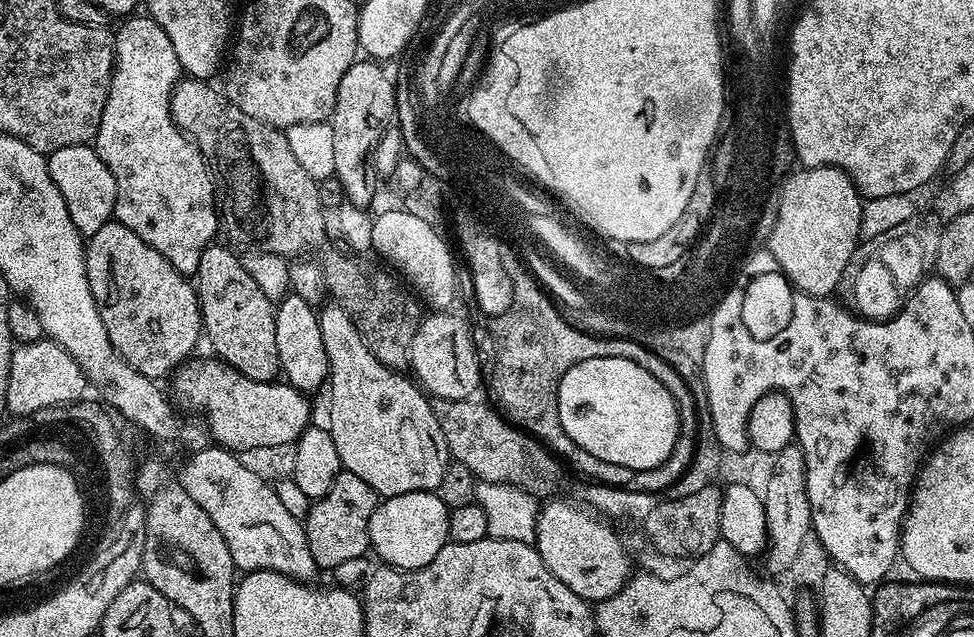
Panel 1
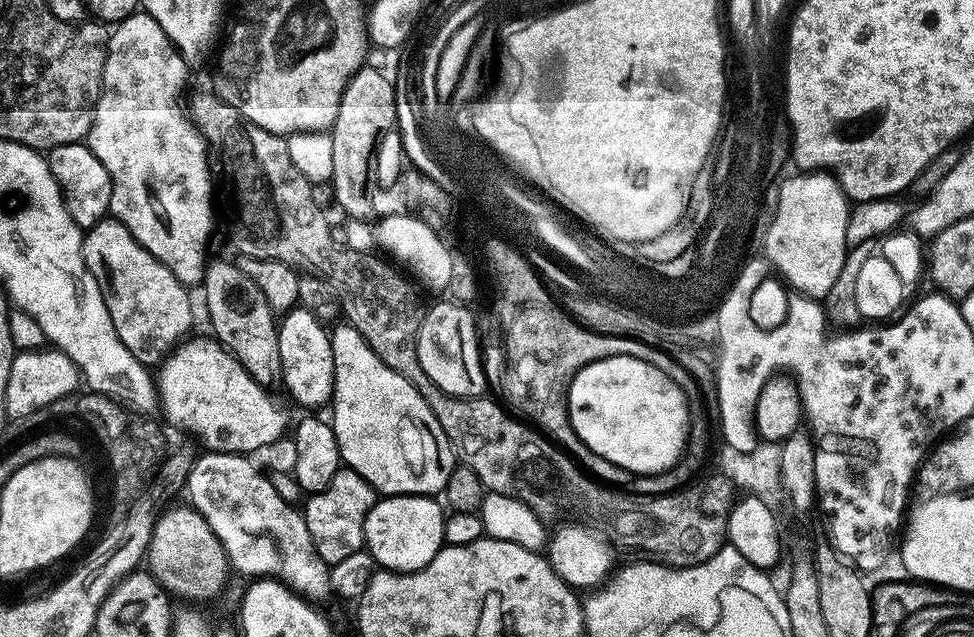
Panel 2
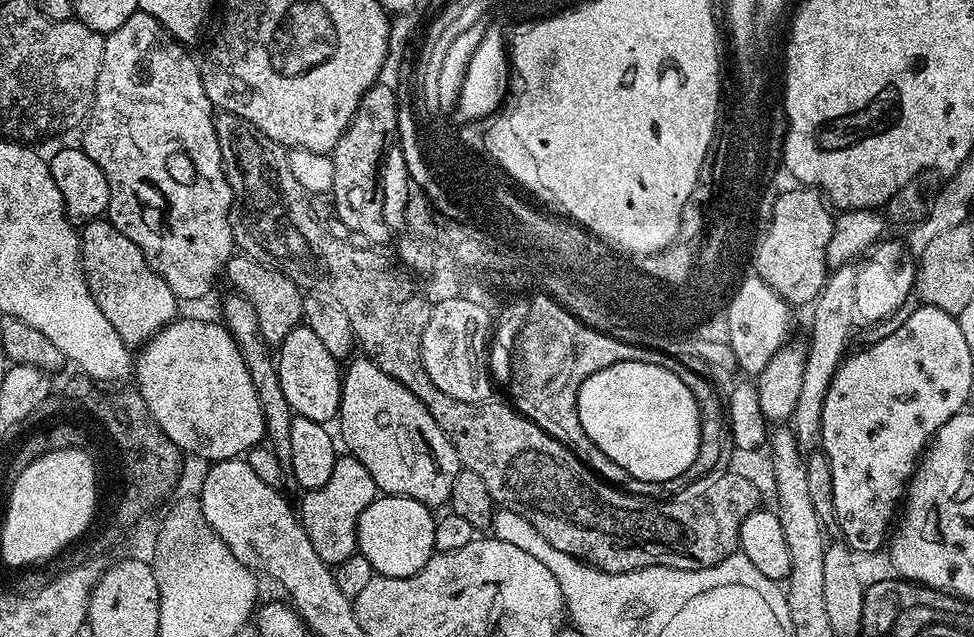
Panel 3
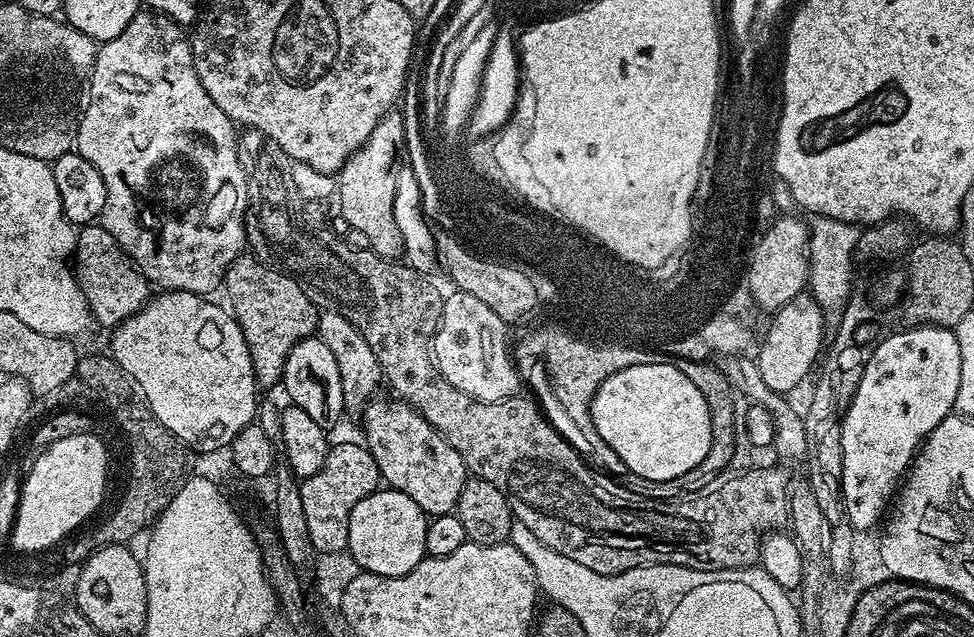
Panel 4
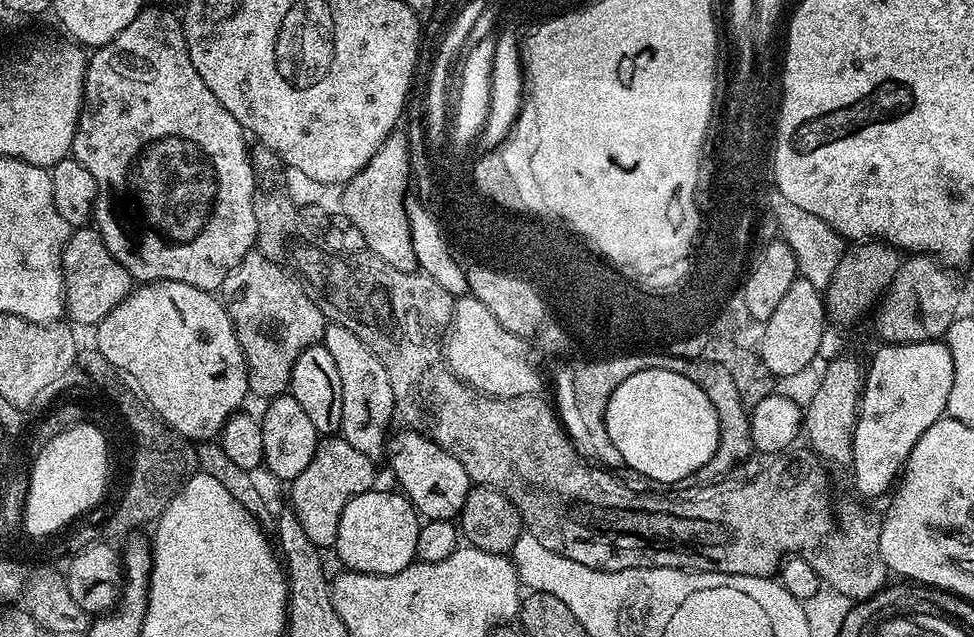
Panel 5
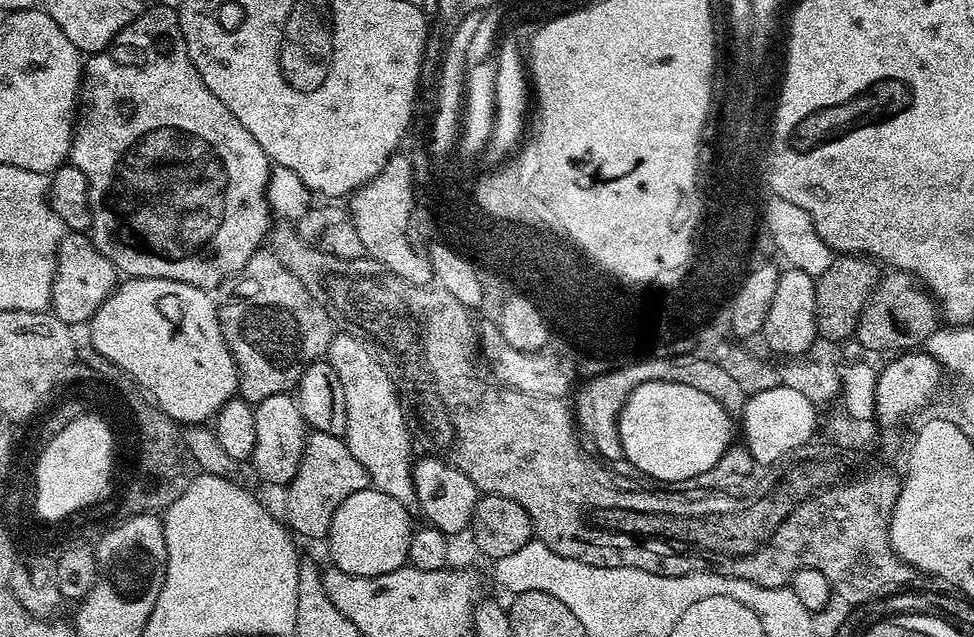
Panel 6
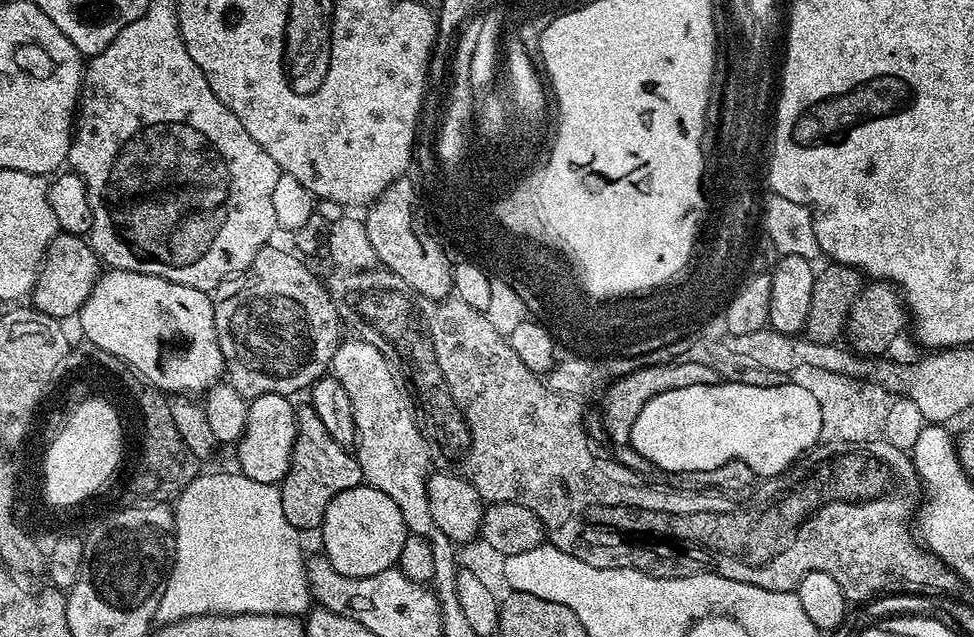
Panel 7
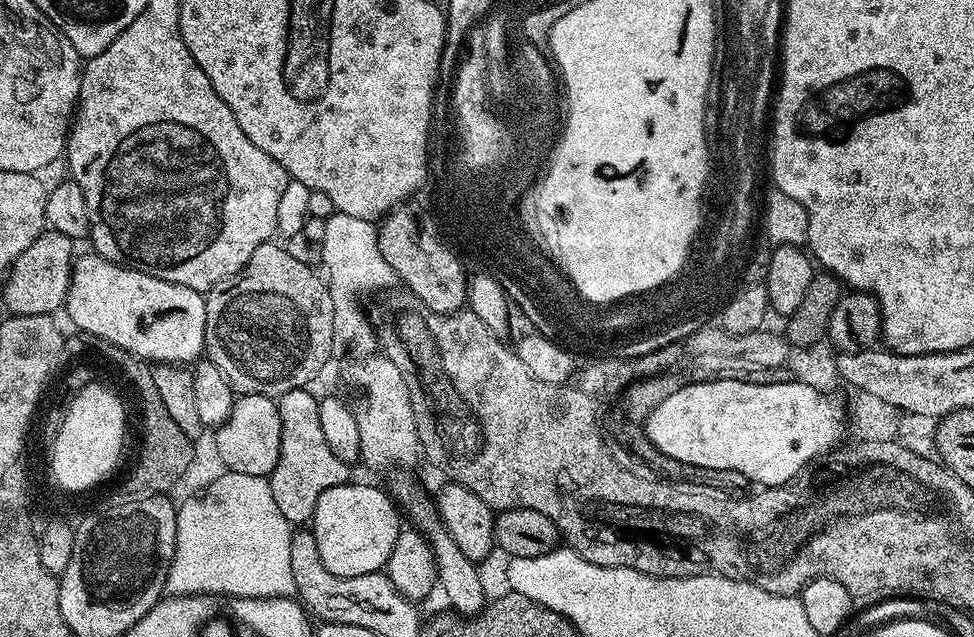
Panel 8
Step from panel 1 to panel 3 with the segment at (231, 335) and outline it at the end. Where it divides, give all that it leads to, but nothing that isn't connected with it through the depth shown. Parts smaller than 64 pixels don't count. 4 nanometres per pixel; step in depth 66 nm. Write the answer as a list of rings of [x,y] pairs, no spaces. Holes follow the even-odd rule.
[[[231,294],[224,300],[224,317],[222,323],[232,337],[235,338],[237,346],[240,347],[242,358],[246,362],[246,370],[250,370],[250,378],[254,382],[254,390],[258,394],[258,402],[262,406],[262,418],[264,419],[264,434],[272,452],[278,458],[278,466],[282,466],[283,487],[285,489],[297,487],[294,478],[294,470],[290,462],[290,426],[294,415],[292,407],[286,402],[286,394],[282,394],[282,386],[278,378],[276,360],[268,357],[269,349],[264,339],[260,337],[258,322],[250,302],[244,296]]]

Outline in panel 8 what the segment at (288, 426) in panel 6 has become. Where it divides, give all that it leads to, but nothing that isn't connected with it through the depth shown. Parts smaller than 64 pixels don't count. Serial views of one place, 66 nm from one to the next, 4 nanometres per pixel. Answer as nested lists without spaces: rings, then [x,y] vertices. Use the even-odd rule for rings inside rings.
[[[262,394],[237,395],[232,402],[230,418],[215,429],[214,436],[216,449],[227,471],[269,477],[274,466],[278,466],[282,446],[280,405],[273,397]]]

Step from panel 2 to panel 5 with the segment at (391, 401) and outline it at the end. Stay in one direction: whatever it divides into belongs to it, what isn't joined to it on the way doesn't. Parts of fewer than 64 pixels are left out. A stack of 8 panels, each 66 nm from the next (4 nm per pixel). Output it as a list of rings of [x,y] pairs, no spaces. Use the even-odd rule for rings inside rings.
[[[393,431],[386,444],[386,459],[388,458],[388,464],[392,467],[397,482],[400,483],[399,491],[408,497],[408,501],[416,507],[416,511],[424,520],[455,521],[466,502],[466,494],[470,487],[466,470],[462,470],[462,462],[458,462],[458,458],[446,454],[446,450],[442,450],[442,446],[438,446],[429,436],[424,435],[423,431],[403,431],[396,433]]]

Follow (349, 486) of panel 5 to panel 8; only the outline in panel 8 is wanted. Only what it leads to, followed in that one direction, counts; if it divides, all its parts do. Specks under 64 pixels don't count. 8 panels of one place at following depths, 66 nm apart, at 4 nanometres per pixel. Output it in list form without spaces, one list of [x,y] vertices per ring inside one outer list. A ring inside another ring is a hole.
[[[295,388],[278,398],[282,418],[282,446],[278,466],[274,466],[268,481],[274,493],[274,502],[278,510],[282,510],[282,518],[286,518],[293,526],[307,525],[314,514],[314,506],[318,506],[318,498],[322,498],[330,486],[347,484],[350,480],[349,465],[334,458],[334,450],[330,450],[330,445],[326,443],[322,422],[318,419],[320,401],[310,393],[308,388]]]

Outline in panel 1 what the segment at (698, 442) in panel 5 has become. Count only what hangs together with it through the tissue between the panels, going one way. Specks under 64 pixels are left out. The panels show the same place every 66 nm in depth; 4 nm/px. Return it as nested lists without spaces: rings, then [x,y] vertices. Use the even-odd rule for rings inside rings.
[[[622,356],[590,358],[566,370],[558,386],[558,412],[568,437],[582,446],[582,450],[586,450],[591,459],[626,466],[639,472],[664,464],[666,458],[672,455],[682,431],[681,409],[665,381],[655,371],[648,371],[642,364]]]

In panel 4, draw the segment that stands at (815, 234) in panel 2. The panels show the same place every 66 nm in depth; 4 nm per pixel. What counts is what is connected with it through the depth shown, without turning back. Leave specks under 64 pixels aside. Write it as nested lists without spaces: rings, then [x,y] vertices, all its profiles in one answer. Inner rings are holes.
[[[796,216],[778,217],[764,233],[759,233],[748,268],[752,272],[752,290],[760,304],[775,314],[808,288],[808,224]]]

